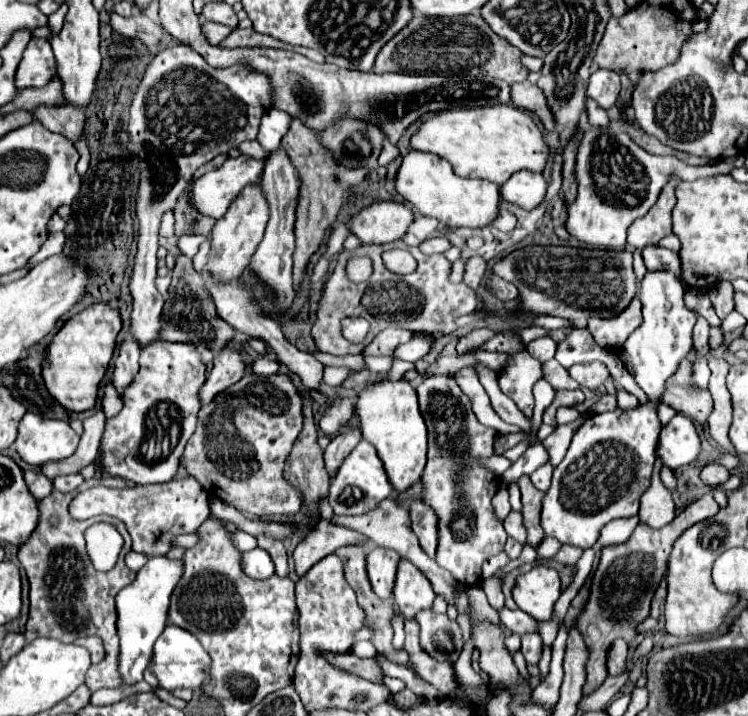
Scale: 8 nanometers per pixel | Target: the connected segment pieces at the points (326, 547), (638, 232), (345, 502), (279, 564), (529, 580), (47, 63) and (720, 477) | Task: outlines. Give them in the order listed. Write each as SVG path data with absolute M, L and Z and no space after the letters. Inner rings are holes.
M320 518L320 522L306 534L306 538L296 546L294 550L294 564L296 574L304 576L310 566L314 566L322 556L328 556L330 552L338 550L340 546L366 542L366 538L350 528L334 526L326 518Z
M672 178L670 184L662 190L658 202L642 220L636 220L628 228L628 246L636 250L644 250L650 244L660 242L664 236L672 232L672 218L670 212L674 208L674 184L678 184L678 178Z
M360 440L358 446L352 450L352 454L344 460L342 468L338 470L338 476L330 482L330 504L334 508L336 514L366 514L370 510L374 510L384 498L392 496L394 486L390 484L382 460L376 454L376 448L366 442Z
M258 536L258 546L270 554L270 558L276 566L276 574L288 576L288 558L286 558L286 548L284 548L282 540L276 540L272 536Z
M538 564L530 572L518 576L512 596L518 608L526 614L540 622L550 620L560 596L560 574L554 568Z
M32 38L24 50L24 56L16 70L18 88L40 88L46 86L56 76L54 54L48 44L48 38Z
M708 464L700 470L700 480L706 484L706 486L720 486L724 484L726 480L730 478L730 472L728 468L720 466L720 464Z

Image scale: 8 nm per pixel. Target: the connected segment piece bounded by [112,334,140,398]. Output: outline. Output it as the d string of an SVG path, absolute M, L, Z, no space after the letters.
M128 334L120 346L120 354L116 358L116 368L114 368L114 376L112 376L112 384L118 392L118 396L122 398L124 396L124 390L132 384L140 364L138 364L138 356L140 356L140 350L138 350L138 344L136 340Z

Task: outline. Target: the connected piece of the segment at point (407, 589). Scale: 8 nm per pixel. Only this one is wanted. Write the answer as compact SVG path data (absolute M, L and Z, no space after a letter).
M402 560L394 586L394 602L406 620L412 620L420 610L432 608L434 598L436 594L426 576L422 576L408 560Z

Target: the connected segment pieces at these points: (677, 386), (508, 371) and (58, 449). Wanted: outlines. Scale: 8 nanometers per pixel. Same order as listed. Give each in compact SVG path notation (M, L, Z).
M682 360L678 372L670 378L670 384L666 384L662 402L670 404L676 412L686 414L698 424L706 424L714 410L710 392L692 384L692 360Z
M522 350L508 356L508 364L502 370L502 376L498 376L498 384L502 392L510 396L526 416L532 416L534 408L532 386L540 378L542 364L536 358L532 358L526 350Z
M26 412L18 424L16 452L28 464L42 466L50 460L62 460L74 454L80 436L66 420L48 420L34 412Z

